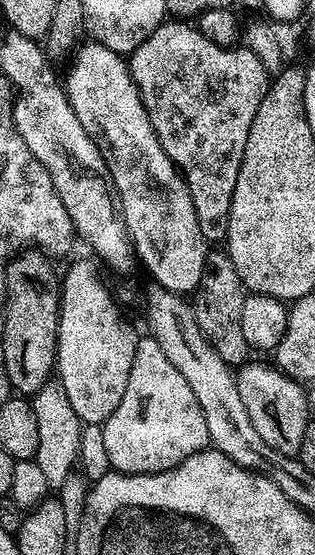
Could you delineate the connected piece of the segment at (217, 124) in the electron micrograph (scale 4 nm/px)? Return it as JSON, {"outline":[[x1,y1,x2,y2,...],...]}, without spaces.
{"outline":[[166,19,162,21,158,29,151,31,151,35,147,35,147,39,143,39,143,43,139,43,139,47,135,47,135,51,128,54,127,64,129,74,133,76,133,82,141,96,143,107,147,111,147,119,151,119,151,127,163,147,163,151,169,156,171,163,179,170,181,176,185,178,187,187,191,191,191,203,195,203,195,215,199,219,199,231,203,231,206,242,224,242,227,235,229,212,231,211,231,195,235,195,235,179,239,179,239,167,243,163,243,147,247,147,247,131,251,131,255,111,259,111,259,103,263,103,263,95,267,95,271,76,264,69,263,63,259,61,258,55,253,54,251,50,244,47,230,47,219,43,211,43,211,39,207,39,207,35,203,35,197,30,196,24,185,19]]}

